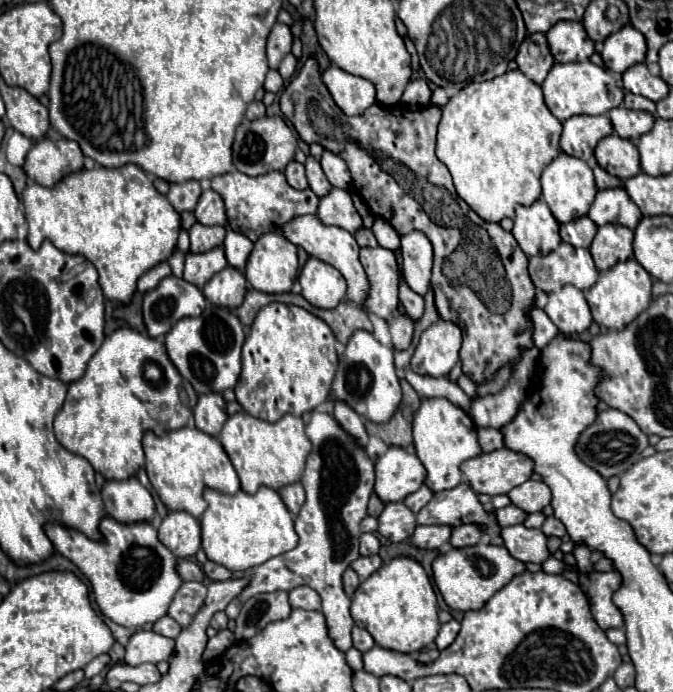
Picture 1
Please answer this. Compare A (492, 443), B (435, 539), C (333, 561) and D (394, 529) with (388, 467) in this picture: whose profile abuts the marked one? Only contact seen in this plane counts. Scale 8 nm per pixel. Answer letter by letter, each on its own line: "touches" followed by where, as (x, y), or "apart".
A: apart
B: apart
C: touches (374, 476)
D: touches (394, 502)

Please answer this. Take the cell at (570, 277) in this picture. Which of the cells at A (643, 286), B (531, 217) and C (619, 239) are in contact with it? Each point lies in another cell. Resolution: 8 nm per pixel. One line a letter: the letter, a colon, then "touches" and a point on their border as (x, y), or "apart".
A: touches (595, 283)
B: touches (547, 253)
C: touches (593, 260)

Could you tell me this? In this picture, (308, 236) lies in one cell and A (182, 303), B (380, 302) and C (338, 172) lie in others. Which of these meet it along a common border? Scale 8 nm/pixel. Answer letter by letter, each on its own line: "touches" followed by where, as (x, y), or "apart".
A: apart
B: touches (365, 276)
C: apart

